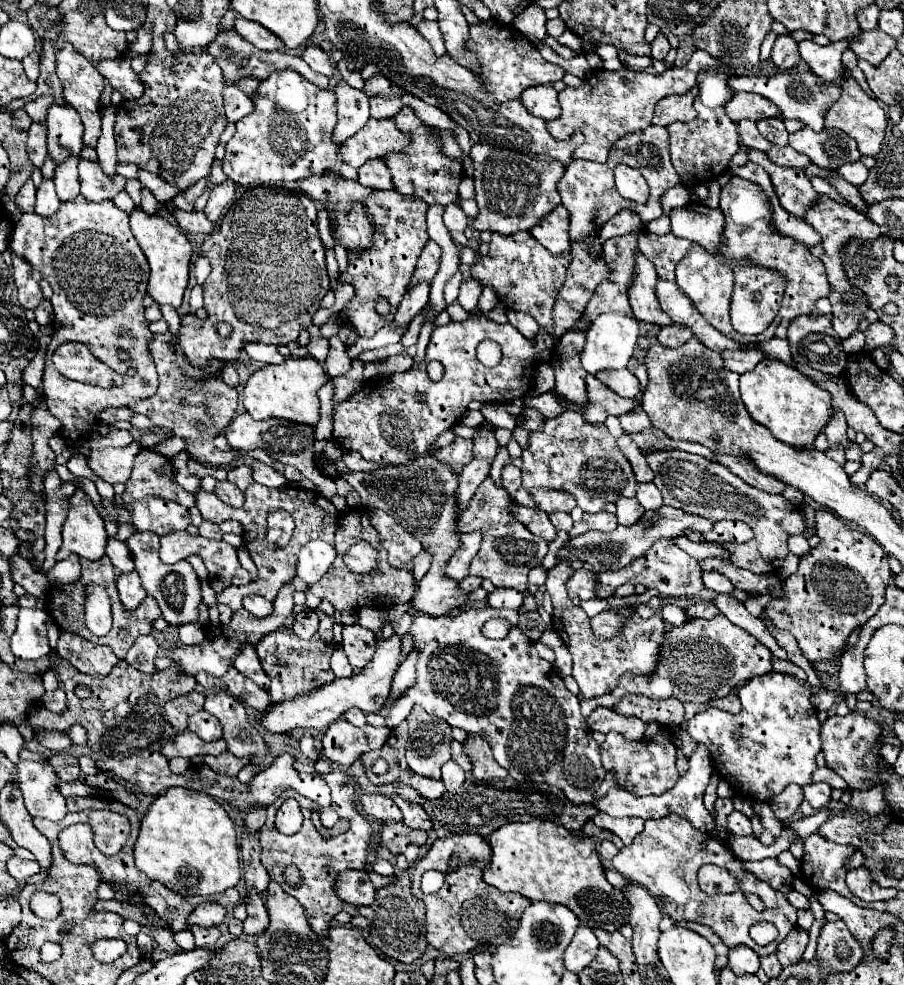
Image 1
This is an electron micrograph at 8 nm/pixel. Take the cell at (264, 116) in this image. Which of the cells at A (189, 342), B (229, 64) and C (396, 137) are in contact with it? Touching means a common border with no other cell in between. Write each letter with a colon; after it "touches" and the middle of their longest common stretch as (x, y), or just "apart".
A: touches (264, 184)
B: touches (300, 75)
C: touches (339, 152)

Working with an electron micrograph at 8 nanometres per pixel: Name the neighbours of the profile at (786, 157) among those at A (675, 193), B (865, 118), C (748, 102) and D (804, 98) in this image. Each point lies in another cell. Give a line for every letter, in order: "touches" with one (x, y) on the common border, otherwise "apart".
A: apart
B: apart
C: apart
D: apart

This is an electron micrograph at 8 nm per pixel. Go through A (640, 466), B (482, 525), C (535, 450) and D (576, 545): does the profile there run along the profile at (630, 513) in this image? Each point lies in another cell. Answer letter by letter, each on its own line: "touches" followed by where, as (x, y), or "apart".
A: apart
B: apart
C: touches (624, 496)
D: touches (633, 523)

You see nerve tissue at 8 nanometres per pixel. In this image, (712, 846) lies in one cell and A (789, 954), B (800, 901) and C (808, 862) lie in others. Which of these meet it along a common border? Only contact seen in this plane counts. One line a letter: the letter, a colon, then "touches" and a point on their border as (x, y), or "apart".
A: touches (784, 938)
B: touches (790, 902)
C: apart

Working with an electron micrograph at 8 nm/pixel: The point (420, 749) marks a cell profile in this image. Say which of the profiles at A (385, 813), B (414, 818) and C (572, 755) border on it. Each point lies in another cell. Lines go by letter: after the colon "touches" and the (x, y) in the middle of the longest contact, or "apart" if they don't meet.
A: apart
B: apart
C: touches (429, 713)

